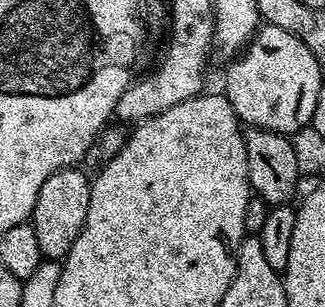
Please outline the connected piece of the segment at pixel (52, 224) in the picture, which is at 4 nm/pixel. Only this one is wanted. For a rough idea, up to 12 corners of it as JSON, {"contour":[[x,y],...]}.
{"contour":[[63,168],[38,190],[41,257],[63,261],[86,222],[90,176]]}

